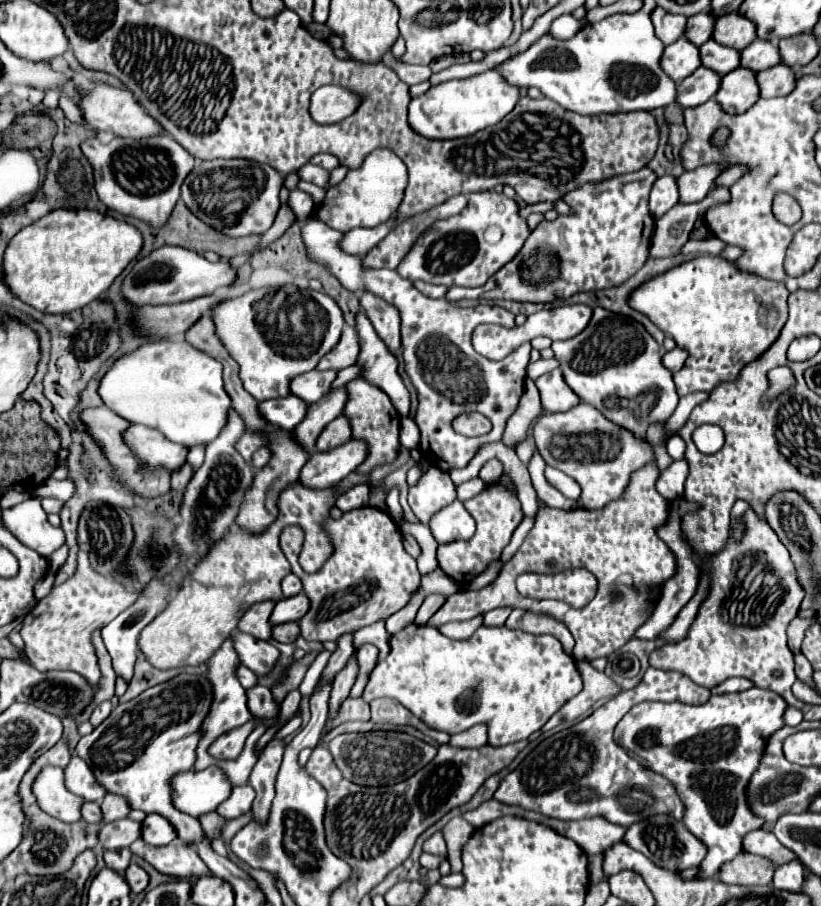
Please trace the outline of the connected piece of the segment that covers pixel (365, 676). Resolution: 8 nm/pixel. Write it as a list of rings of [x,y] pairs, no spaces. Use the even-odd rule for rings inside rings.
[[[362,645],[358,649],[358,653],[356,653],[356,659],[358,659],[358,667],[360,669],[358,669],[356,683],[354,683],[352,691],[350,691],[350,697],[360,697],[362,695],[362,691],[364,691],[368,679],[370,679],[370,673],[372,673],[372,669],[378,663],[378,647],[374,647],[374,645]]]

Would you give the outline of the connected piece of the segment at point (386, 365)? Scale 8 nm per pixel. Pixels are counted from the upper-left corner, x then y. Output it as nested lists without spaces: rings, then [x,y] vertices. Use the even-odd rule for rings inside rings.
[[[364,311],[356,317],[356,329],[360,329],[360,345],[362,353],[358,359],[358,365],[364,367],[364,379],[378,385],[394,403],[396,411],[406,417],[410,413],[410,393],[406,391],[402,377],[398,375],[398,361],[390,353],[390,349],[380,341],[376,335],[372,323],[368,323],[368,317]]]

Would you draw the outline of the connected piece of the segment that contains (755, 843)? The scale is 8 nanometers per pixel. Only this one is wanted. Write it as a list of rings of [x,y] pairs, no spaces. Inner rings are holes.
[[[764,829],[748,833],[742,841],[742,847],[744,847],[744,851],[748,851],[752,855],[760,855],[764,859],[770,859],[776,867],[798,859],[792,851],[788,851],[788,847],[784,847],[776,839],[776,835],[772,831],[764,831]]]

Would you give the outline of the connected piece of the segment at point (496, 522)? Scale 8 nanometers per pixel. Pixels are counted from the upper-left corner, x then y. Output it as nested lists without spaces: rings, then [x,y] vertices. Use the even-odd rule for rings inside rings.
[[[488,485],[480,495],[466,501],[464,507],[468,509],[468,513],[476,521],[474,537],[468,539],[466,543],[440,545],[438,551],[436,551],[438,553],[438,567],[460,585],[468,585],[476,575],[480,575],[484,569],[488,569],[488,565],[492,561],[496,561],[500,557],[502,549],[510,543],[514,529],[524,519],[518,497],[512,495],[512,491],[504,485]]]

